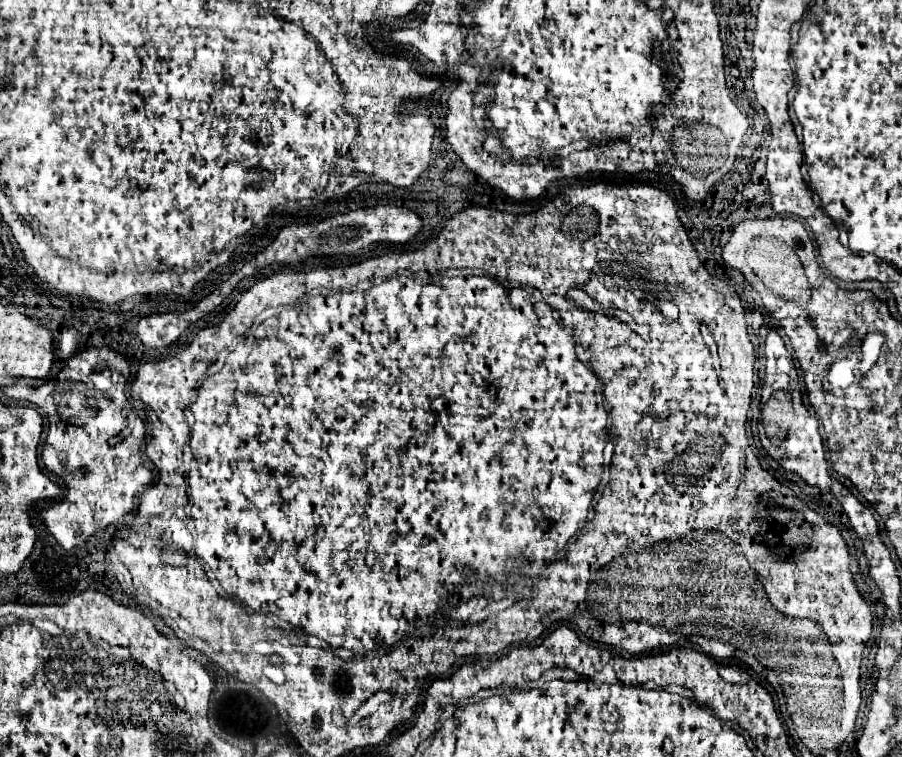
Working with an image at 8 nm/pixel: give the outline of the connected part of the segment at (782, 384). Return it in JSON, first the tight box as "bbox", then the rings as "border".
{"bbox":[759,329,831,490],"border":[[[771,329],[765,340],[765,382],[761,392],[761,416],[759,416],[759,438],[763,448],[775,458],[785,470],[799,474],[805,482],[815,484],[823,490],[823,482],[831,482],[831,466],[825,460],[823,440],[819,436],[817,420],[807,412],[803,400],[793,402],[793,392],[799,392],[799,376],[785,342]]]}

